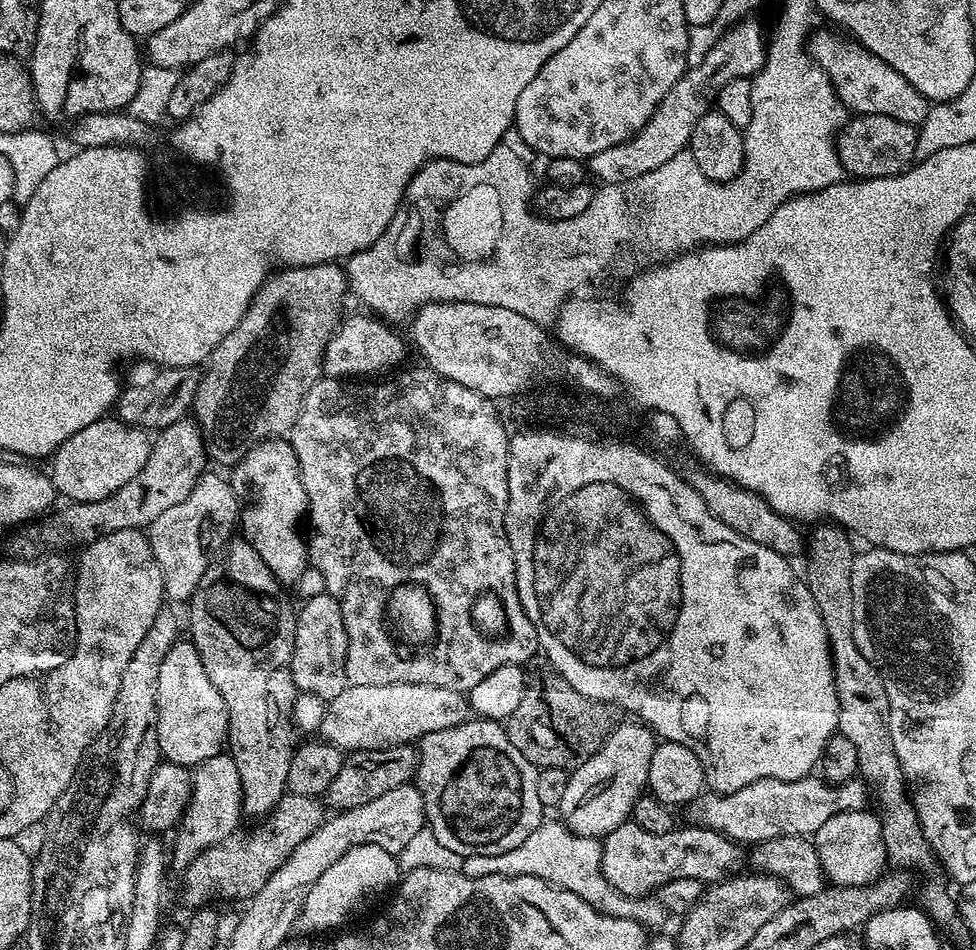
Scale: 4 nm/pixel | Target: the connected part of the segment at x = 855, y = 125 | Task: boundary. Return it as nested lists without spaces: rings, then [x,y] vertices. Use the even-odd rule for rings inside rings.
[[[856,114],[837,131],[836,153],[849,177],[862,180],[897,176],[911,168],[918,156],[920,134],[915,124],[898,122],[889,116]]]

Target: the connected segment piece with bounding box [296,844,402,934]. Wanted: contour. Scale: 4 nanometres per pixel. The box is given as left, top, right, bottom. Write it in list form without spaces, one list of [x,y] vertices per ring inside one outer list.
[[[373,844],[354,846],[346,850],[346,854],[338,858],[334,866],[330,866],[330,870],[325,870],[322,878],[314,882],[314,886],[310,886],[302,910],[296,919],[296,928],[304,931],[301,932],[304,934],[331,933],[336,930],[331,928],[346,923],[371,896],[386,891],[388,887],[391,889],[401,876],[400,861],[393,853]]]

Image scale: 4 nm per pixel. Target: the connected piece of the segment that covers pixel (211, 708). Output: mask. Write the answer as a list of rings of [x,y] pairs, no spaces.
[[[191,639],[176,640],[158,670],[158,742],[161,757],[169,764],[195,766],[206,762],[206,758],[221,755],[227,739],[228,711],[226,702],[222,702],[222,694],[218,694],[218,686],[210,682],[206,666],[202,666],[202,658]]]

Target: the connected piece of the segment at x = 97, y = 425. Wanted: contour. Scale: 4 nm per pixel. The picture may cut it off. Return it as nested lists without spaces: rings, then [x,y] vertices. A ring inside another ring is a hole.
[[[119,418],[95,420],[93,424],[86,426],[86,430],[78,430],[78,434],[74,434],[70,438],[66,438],[66,442],[62,442],[62,446],[51,457],[50,475],[57,493],[65,501],[77,504],[98,502],[102,498],[114,494],[114,490],[122,490],[122,486],[126,486],[126,482],[130,482],[130,478],[134,478],[134,474],[138,474],[138,470],[142,470],[142,466],[146,466],[146,458],[151,449],[152,440],[145,429],[136,428],[133,424],[128,424]]]

